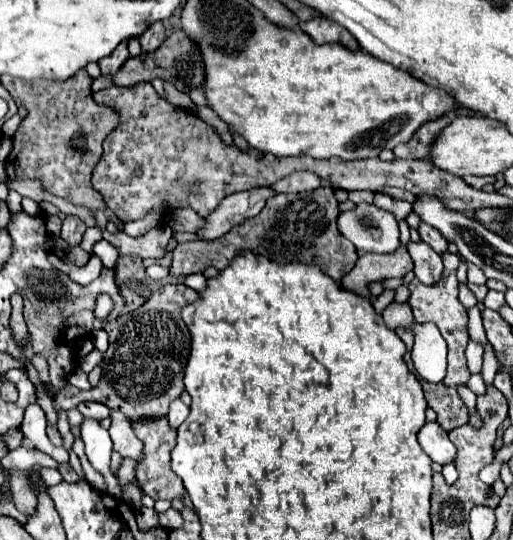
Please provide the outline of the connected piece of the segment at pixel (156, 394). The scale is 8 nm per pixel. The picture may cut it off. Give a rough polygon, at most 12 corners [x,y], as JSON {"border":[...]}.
{"border":[[166,285],[104,325],[96,389],[66,383],[54,409],[100,401],[130,421],[162,417],[184,391],[200,299]]}

